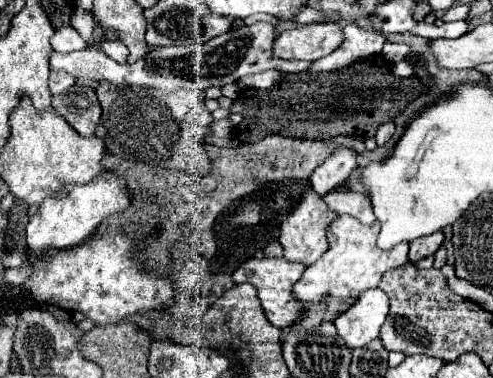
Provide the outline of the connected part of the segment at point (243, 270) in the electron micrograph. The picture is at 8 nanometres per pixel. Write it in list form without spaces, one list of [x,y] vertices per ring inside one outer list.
[[[248,259],[246,263],[242,263],[234,273],[232,273],[232,281],[238,283],[250,283],[256,287],[258,291],[258,299],[266,311],[266,317],[272,325],[286,329],[290,327],[302,313],[302,307],[298,307],[298,301],[292,297],[292,285],[300,279],[304,265],[300,263],[290,263],[286,259]]]

